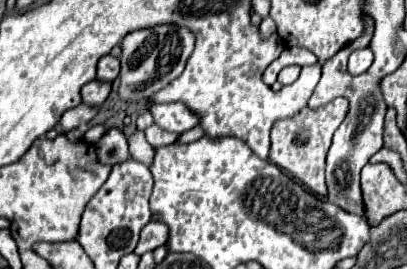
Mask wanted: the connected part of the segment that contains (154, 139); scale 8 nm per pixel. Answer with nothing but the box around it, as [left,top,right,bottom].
[145,124,177,148]

